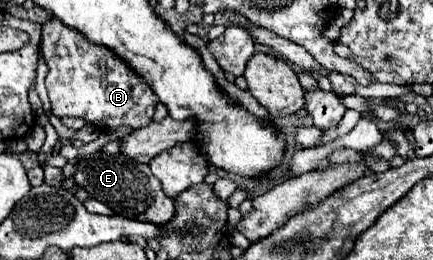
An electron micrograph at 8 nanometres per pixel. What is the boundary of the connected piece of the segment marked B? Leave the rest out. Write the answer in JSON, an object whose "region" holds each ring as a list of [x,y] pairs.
{"region":[[[55,18],[43,24],[43,60],[49,66],[45,84],[55,116],[83,118],[89,124],[107,130],[115,130],[119,126],[137,130],[153,122],[153,112],[159,100],[149,86],[111,50],[85,42],[79,32],[63,26]]]}

